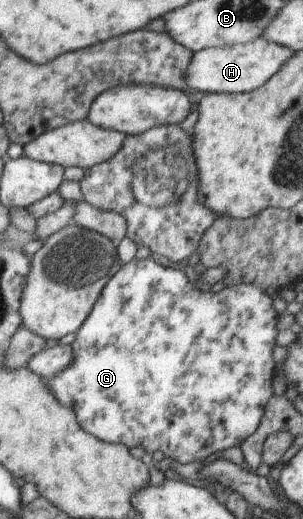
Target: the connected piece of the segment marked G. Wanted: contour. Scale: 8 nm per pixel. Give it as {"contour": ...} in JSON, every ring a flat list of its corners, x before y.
{"contour":[[151,256,141,260,133,258,107,280,85,321,79,326,74,341,70,343,72,361,67,368,47,381,48,388,56,395,58,402,74,411,76,421,82,430,100,438,102,442,121,442,130,448,138,446,151,454,154,451,161,451,164,457,185,464,205,459,227,447,239,446,259,427,264,409,271,397,271,377,275,367,271,359,271,347,276,334,275,321,280,315,275,315,275,311,271,309,271,299,255,283,227,285,213,293,198,291,198,284,191,283,190,276,189,271,168,268,164,262]]}

